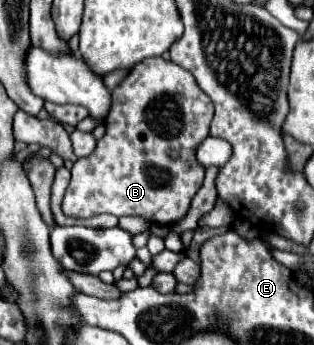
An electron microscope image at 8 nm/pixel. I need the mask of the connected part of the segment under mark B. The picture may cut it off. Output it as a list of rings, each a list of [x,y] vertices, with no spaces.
[[[145,59],[145,63],[133,67],[127,77],[111,91],[113,105],[105,117],[107,133],[97,141],[95,151],[89,157],[77,159],[71,169],[71,183],[63,197],[63,213],[69,217],[93,217],[99,213],[111,213],[115,217],[137,215],[149,223],[171,227],[191,207],[191,201],[203,185],[205,167],[197,161],[195,151],[209,135],[213,119],[211,99],[197,87],[189,71],[173,65],[171,61]]]

